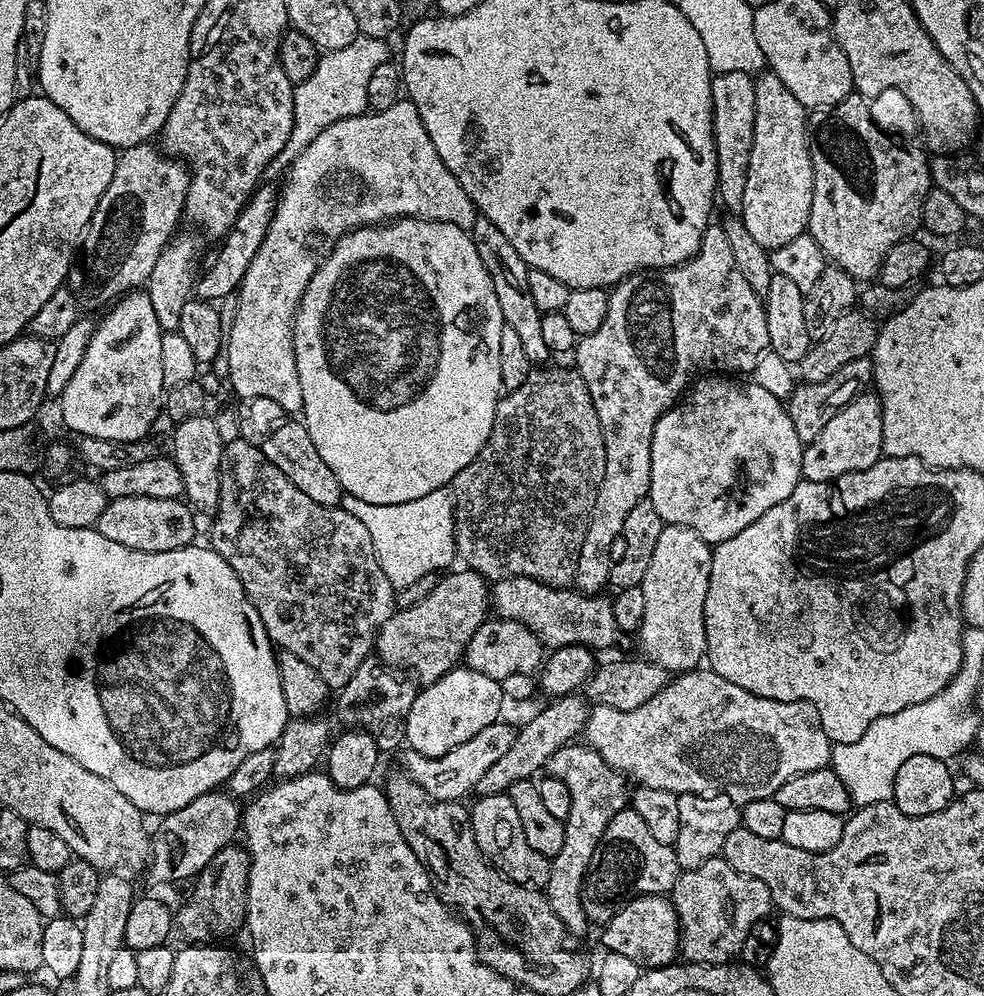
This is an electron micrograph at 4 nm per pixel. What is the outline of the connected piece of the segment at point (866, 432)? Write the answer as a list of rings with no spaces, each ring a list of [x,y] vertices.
[[[865,390],[836,411],[814,442],[804,445],[800,474],[810,482],[840,482],[846,474],[870,470],[882,458],[883,450],[880,398],[875,391]]]

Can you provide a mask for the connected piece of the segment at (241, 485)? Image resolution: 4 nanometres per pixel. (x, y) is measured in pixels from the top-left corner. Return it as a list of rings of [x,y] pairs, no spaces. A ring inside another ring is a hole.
[[[239,438],[229,439],[222,450],[220,501],[211,520],[211,548],[226,558],[234,574],[238,574],[251,607],[256,607],[277,649],[298,654],[302,662],[318,670],[318,678],[326,682],[329,690],[344,688],[363,669],[360,667],[364,659],[373,655],[378,621],[391,616],[397,603],[392,583],[382,574],[382,566],[378,566],[374,542],[370,542],[366,526],[344,507],[322,506],[302,494],[266,458],[261,445]]]

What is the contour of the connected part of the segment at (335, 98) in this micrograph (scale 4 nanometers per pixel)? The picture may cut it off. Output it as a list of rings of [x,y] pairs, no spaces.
[[[361,34],[349,48],[343,49],[336,61],[327,65],[326,71],[307,85],[308,93],[299,105],[299,124],[293,149],[312,148],[323,143],[333,132],[343,126],[352,126],[369,115],[368,104],[373,103],[370,90],[370,74],[374,74],[374,62],[385,55],[386,48],[376,34]]]

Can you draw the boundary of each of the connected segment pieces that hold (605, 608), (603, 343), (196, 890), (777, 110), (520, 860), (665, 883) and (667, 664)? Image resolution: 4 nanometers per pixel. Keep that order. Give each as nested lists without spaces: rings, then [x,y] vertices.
[[[513,576],[511,578],[500,578],[490,588],[490,604],[496,608],[501,617],[505,620],[513,620],[522,626],[531,629],[540,637],[541,641],[552,650],[568,650],[571,644],[581,644],[584,648],[612,648],[616,639],[622,636],[620,624],[612,609],[612,600],[603,600],[600,596],[583,596],[580,592],[571,592],[571,587],[565,586],[555,588],[549,584],[543,584],[540,580],[526,578],[525,576]]]
[[[717,226],[712,231],[712,236],[708,239],[708,248],[704,256],[683,274],[673,275],[671,277],[672,284],[659,284],[656,280],[659,279],[640,276],[638,279],[628,283],[626,287],[619,289],[612,296],[610,322],[606,322],[606,326],[602,326],[599,334],[587,341],[588,352],[580,350],[574,356],[574,359],[576,359],[574,361],[575,367],[578,369],[580,377],[588,384],[590,398],[594,402],[594,410],[598,410],[598,420],[602,422],[602,434],[606,442],[606,474],[602,478],[602,486],[598,490],[598,498],[594,502],[592,523],[588,526],[588,533],[580,551],[581,561],[584,562],[587,562],[587,560],[606,559],[608,556],[608,544],[614,543],[615,540],[617,543],[626,522],[626,514],[630,514],[630,510],[634,510],[634,506],[638,506],[640,500],[648,499],[648,491],[650,490],[650,450],[652,449],[654,426],[660,421],[662,414],[671,410],[681,397],[685,395],[686,389],[693,383],[694,377],[697,375],[697,373],[695,374],[696,368],[704,368],[707,364],[713,364],[716,367],[713,369],[723,370],[728,374],[735,373],[732,372],[735,368],[744,368],[745,373],[751,374],[754,366],[758,366],[760,351],[766,346],[766,340],[764,340],[766,324],[761,317],[759,309],[756,308],[753,298],[750,296],[750,286],[746,286],[746,274],[742,274],[742,266],[738,266],[738,262],[734,258],[732,233],[727,227],[724,229],[724,226]]]
[[[231,844],[224,847],[200,871],[192,882],[193,886],[186,902],[174,916],[178,932],[194,944],[205,943],[209,935],[224,936],[232,933],[247,919],[249,866],[251,860],[245,847]]]
[[[770,91],[763,97],[762,131],[760,133],[759,152],[753,170],[750,186],[746,227],[752,237],[760,243],[761,248],[769,254],[784,252],[805,235],[810,206],[810,190],[812,176],[808,173],[808,154],[806,136],[804,140],[804,124],[800,121],[801,105],[783,91]]]
[[[506,794],[482,796],[475,802],[477,804],[471,805],[470,808],[472,829],[476,845],[480,847],[480,853],[487,858],[488,863],[519,884],[547,885],[552,864],[549,857],[538,854],[538,850],[533,850],[530,842],[526,842],[526,833],[522,830],[522,822],[518,818],[518,809],[515,808],[514,802],[510,802]]]
[[[626,806],[610,818],[610,826],[606,826],[606,834],[602,834],[598,850],[588,867],[582,894],[584,913],[593,925],[609,924],[623,904],[629,904],[638,896],[671,893],[681,871],[675,847],[658,842],[639,814],[631,806]]]
[[[665,524],[658,542],[644,567],[639,588],[644,610],[638,629],[643,659],[662,666],[669,674],[691,672],[701,667],[708,647],[704,629],[704,603],[712,548],[694,530],[677,524]]]

